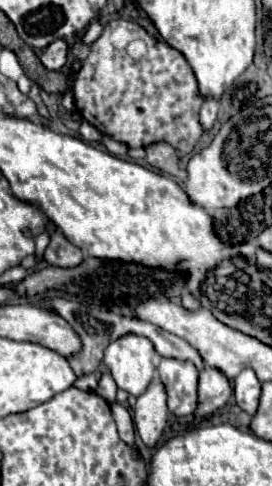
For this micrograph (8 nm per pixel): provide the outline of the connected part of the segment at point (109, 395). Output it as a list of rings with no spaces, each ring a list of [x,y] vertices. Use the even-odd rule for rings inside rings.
[[[105,371],[103,377],[99,379],[99,387],[95,389],[95,393],[99,393],[107,403],[113,403],[115,401],[115,393],[117,393],[117,385],[115,381],[111,379],[111,375]]]

